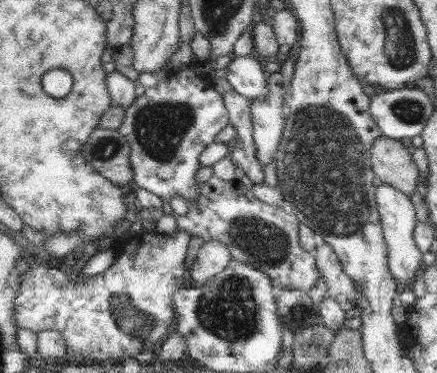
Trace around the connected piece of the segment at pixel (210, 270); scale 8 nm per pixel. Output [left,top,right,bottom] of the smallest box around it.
[190,240,231,288]

